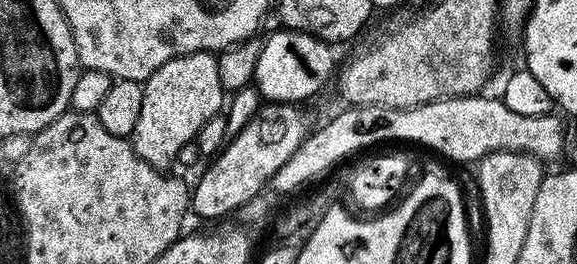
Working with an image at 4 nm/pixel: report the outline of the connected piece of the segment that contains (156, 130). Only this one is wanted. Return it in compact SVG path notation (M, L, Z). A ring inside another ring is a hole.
M211 52L186 54L169 60L157 68L143 83L141 117L129 141L137 156L150 166L167 168L175 162L181 147L195 141L209 116L220 113L225 106L225 92L217 77L217 57Z

